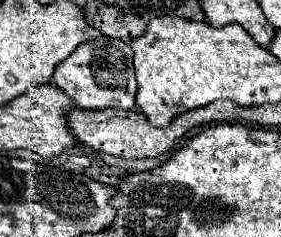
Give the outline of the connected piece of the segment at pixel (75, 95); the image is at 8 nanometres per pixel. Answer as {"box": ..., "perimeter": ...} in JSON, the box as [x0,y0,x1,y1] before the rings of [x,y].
{"box":[54,35,136,109],"perimeter":[[[98,35],[66,57],[54,71],[54,83],[80,109],[132,109],[136,97],[136,77],[132,65],[132,49],[122,39]]]}

